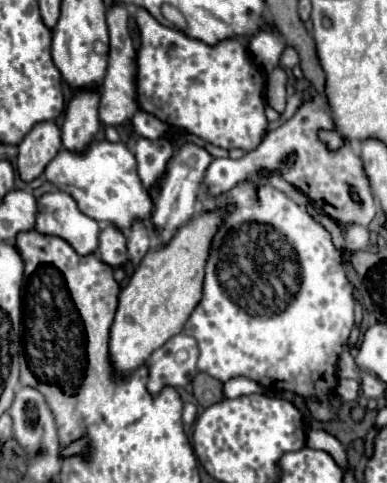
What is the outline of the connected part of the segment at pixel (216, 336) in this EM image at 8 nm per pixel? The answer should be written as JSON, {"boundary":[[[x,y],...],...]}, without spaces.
{"boundary":[[[245,179],[241,183],[237,183],[233,189],[223,191],[219,195],[211,195],[207,189],[201,189],[197,195],[197,201],[201,205],[201,211],[219,211],[223,215],[223,223],[219,225],[213,241],[211,241],[211,249],[209,249],[209,259],[205,265],[205,279],[203,279],[203,297],[197,303],[197,307],[193,309],[193,313],[189,315],[183,333],[191,335],[197,339],[199,343],[199,361],[197,361],[197,369],[209,373],[211,377],[219,379],[219,381],[227,381],[231,377],[237,375],[245,375],[253,381],[257,381],[263,388],[275,391],[290,391],[300,395],[305,399],[307,407],[313,413],[313,419],[317,421],[335,421],[337,413],[333,411],[331,403],[329,403],[329,395],[331,389],[337,387],[337,361],[341,351],[347,347],[347,339],[349,333],[355,325],[353,321],[353,285],[347,281],[345,277],[345,269],[343,269],[343,259],[341,259],[341,251],[337,251],[331,243],[329,233],[323,229],[323,225],[315,223],[305,209],[301,209],[295,201],[291,201],[285,193],[281,193],[279,189],[267,185],[267,183],[253,183],[251,179]]]}

